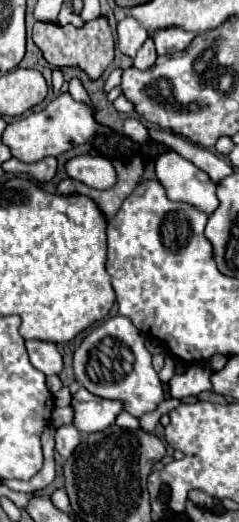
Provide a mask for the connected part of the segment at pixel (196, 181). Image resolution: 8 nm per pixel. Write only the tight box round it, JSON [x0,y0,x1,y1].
[156,152,220,216]

